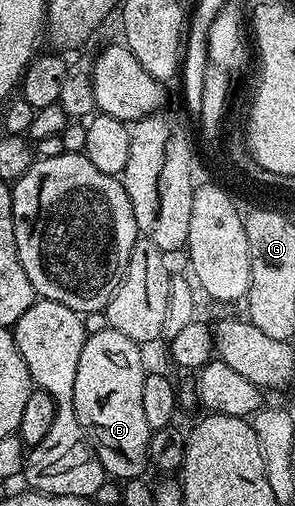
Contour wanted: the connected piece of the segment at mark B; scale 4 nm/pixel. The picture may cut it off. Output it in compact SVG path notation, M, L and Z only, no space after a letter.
M102 329L90 334L81 347L81 359L77 359L77 375L69 387L69 400L73 403L77 419L95 446L95 454L103 465L103 472L111 479L142 477L149 469L149 451L152 429L145 423L145 411L141 404L141 383L145 376L140 342L125 339L121 331Z

